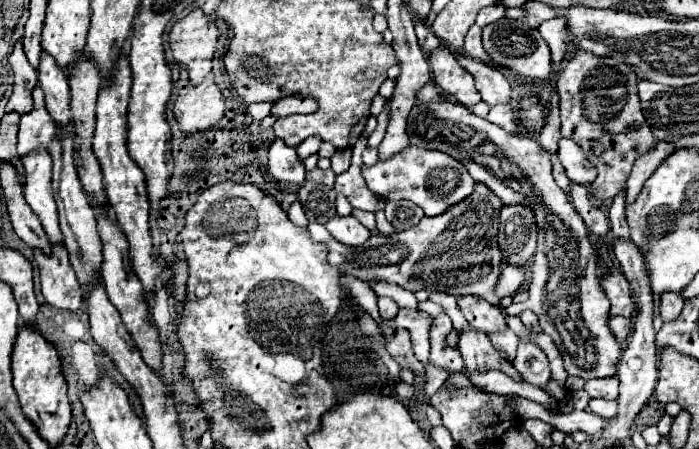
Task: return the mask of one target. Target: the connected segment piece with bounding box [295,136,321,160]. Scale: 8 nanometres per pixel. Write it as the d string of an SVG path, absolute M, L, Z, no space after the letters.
M311 136L311 138L303 140L295 150L301 156L301 160L305 160L307 156L311 156L311 154L315 154L319 150L319 144L321 144L321 138L319 136Z

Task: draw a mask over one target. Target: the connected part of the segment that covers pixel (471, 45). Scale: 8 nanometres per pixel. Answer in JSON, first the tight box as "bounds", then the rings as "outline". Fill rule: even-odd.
{"bounds":[463,24,491,62],"outline":[[[473,24],[465,36],[465,42],[463,42],[463,52],[471,58],[477,58],[477,60],[483,60],[483,62],[491,62],[489,56],[485,54],[483,46],[481,46],[481,28],[477,24]]]}

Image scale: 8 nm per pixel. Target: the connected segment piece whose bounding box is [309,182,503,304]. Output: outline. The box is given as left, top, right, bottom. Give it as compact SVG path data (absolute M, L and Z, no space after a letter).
M475 182L475 192L471 196L467 196L467 200L461 200L461 202L453 204L447 212L443 212L435 218L425 216L417 226L413 226L405 232L395 232L391 236L373 234L373 236L369 236L369 240L363 246L345 246L345 244L341 244L321 224L309 224L309 234L311 234L311 240L327 244L327 248L329 248L327 262L337 266L343 274L351 274L351 276L361 278L365 282L369 282L373 278L375 280L385 280L389 284L399 284L401 288L405 288L409 292L417 292L417 290L423 288L425 292L447 292L447 294L453 294L453 296L475 294L475 296L485 298L491 304L497 304L499 298L495 296L493 288L495 288L497 276L501 272L501 252L499 252L499 246L497 246L499 210L501 208L503 208L503 202L499 200L499 196L495 196L485 184Z

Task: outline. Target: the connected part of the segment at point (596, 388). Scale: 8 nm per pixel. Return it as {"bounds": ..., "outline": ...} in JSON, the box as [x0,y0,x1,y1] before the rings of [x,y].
{"bounds":[585,376,619,400],"outline":[[[609,376],[609,378],[593,378],[585,382],[585,392],[591,398],[605,398],[605,400],[615,400],[617,398],[617,386],[619,380],[617,376]]]}

